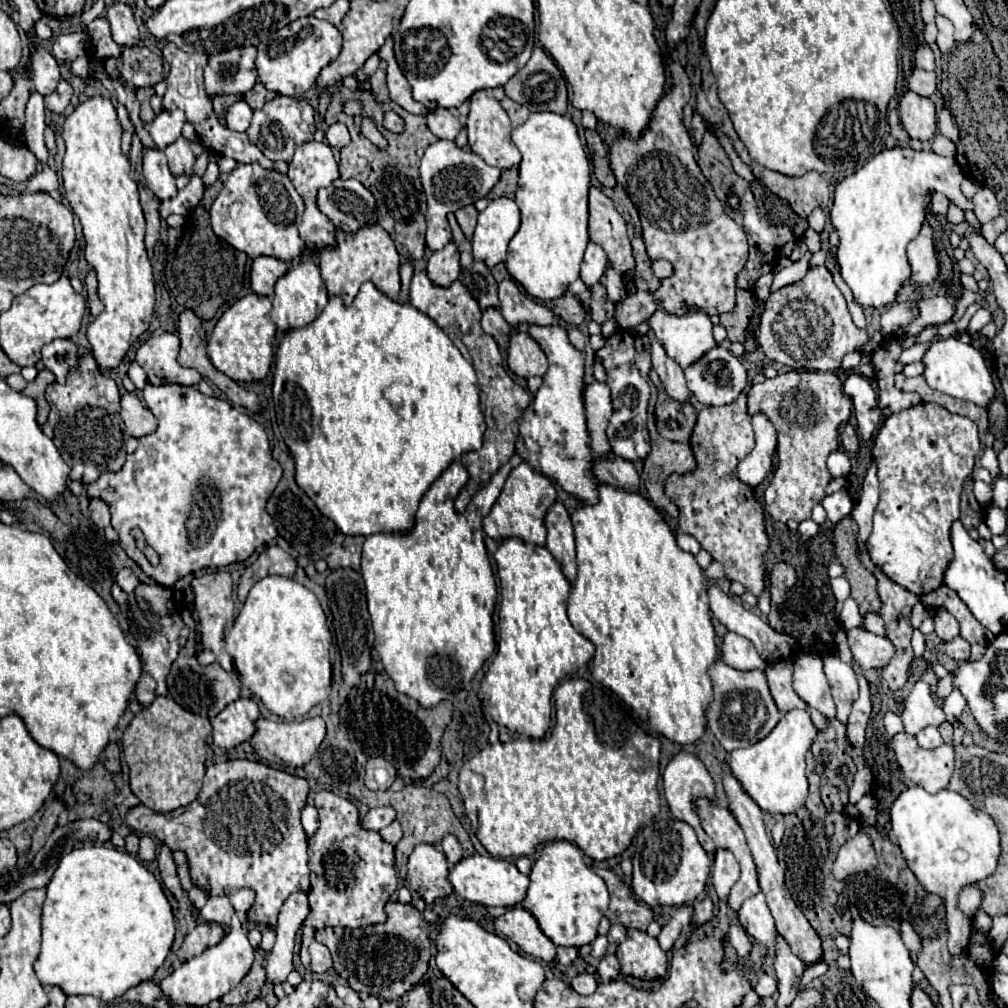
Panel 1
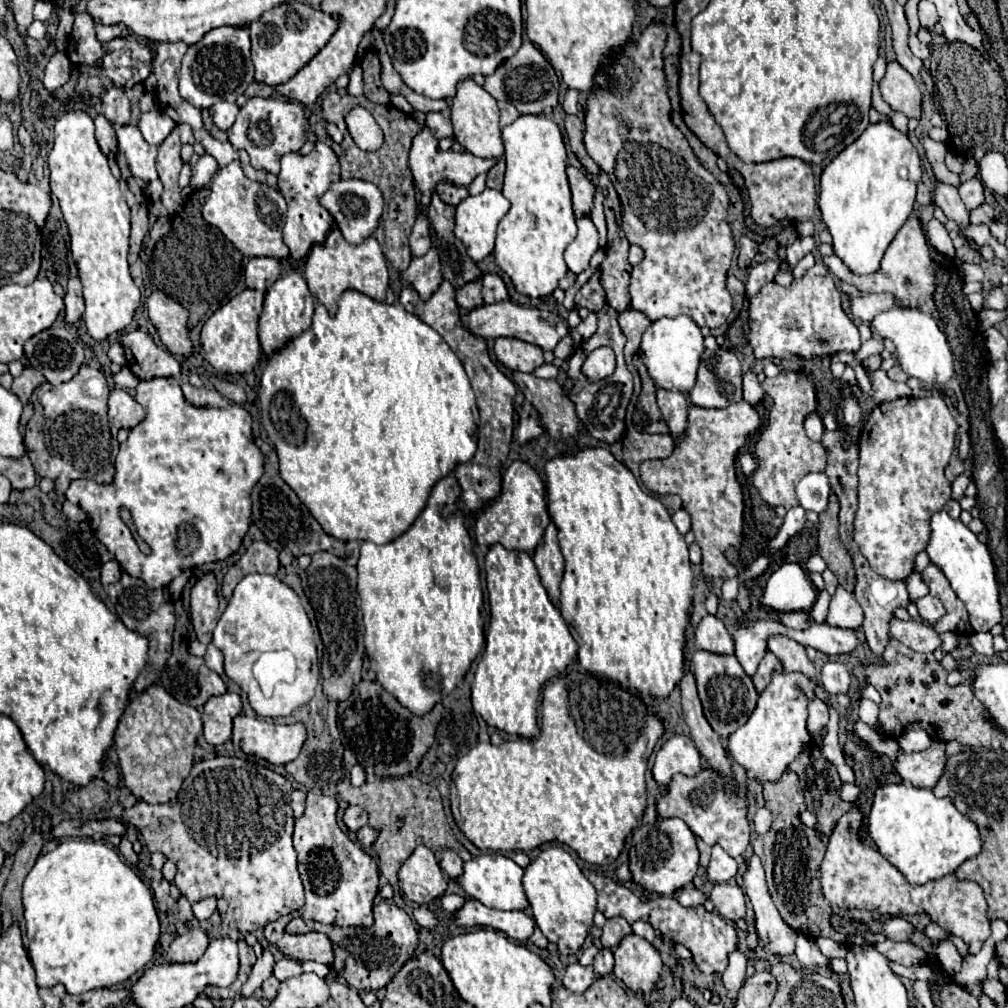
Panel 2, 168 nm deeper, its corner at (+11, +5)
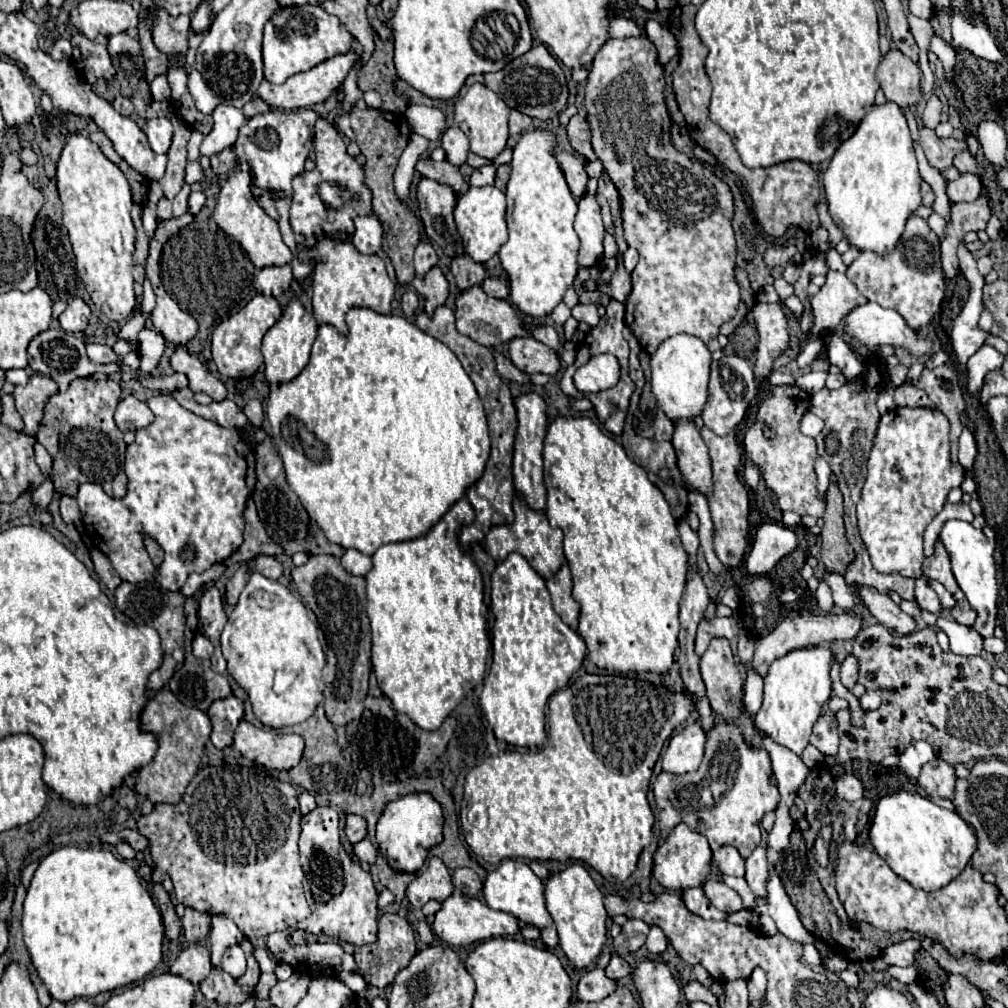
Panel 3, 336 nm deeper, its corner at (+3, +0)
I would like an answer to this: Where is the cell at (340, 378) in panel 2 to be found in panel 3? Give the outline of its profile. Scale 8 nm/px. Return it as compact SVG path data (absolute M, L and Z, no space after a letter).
M352 308L346 314L346 318L348 318L348 336L338 334L336 328L330 324L318 328L318 336L312 344L308 366L292 382L280 384L276 390L270 392L266 404L266 416L272 426L272 438L278 446L278 454L284 462L286 482L290 490L300 498L310 518L318 522L318 526L324 530L330 542L372 556L380 546L388 542L404 542L424 536L436 522L440 522L440 518L450 510L452 504L464 498L466 490L474 486L484 472L486 460L490 456L490 436L488 436L484 408L476 394L476 388L468 378L468 374L464 372L460 360L456 358L456 354L448 350L448 346L422 332L414 322L406 320L404 316L384 316L368 308Z

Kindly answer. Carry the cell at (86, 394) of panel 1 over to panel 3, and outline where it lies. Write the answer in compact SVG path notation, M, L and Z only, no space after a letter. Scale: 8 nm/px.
M106 376L76 378L64 394L56 394L48 400L36 440L44 444L54 460L52 482L58 494L76 496L82 482L94 482L102 486L112 498L122 498L126 494L126 444L122 440L122 430L114 424L114 410L118 402L120 386Z

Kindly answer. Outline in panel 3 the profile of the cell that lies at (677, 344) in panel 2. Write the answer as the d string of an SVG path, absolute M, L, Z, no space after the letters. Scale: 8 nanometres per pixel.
M678 334L664 340L656 354L652 354L652 392L658 406L670 420L694 420L702 414L708 396L710 362L712 356L706 344L688 334Z

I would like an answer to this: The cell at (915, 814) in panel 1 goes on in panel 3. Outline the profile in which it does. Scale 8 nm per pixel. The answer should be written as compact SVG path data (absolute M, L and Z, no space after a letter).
M896 792L878 802L870 824L870 842L898 878L924 892L940 890L954 880L976 850L974 830L956 812L944 810L932 800L910 792Z

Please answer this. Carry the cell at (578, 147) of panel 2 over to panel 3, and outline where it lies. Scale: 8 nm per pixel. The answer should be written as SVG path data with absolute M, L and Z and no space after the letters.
M576 114L576 116L570 118L570 122L568 122L568 140L580 156L584 156L586 160L596 160L596 154L594 154L592 144L590 144L590 126L588 126L584 116Z

